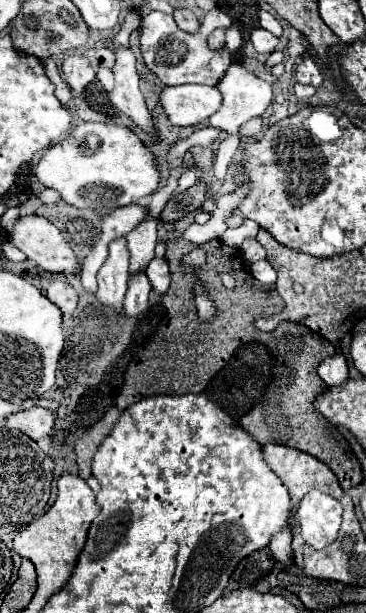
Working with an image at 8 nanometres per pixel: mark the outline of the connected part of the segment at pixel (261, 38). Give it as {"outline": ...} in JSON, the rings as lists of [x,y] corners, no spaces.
{"outline":[[[259,27],[259,29],[255,29],[255,31],[251,33],[251,43],[253,43],[253,47],[255,47],[259,53],[269,55],[269,53],[275,51],[279,39],[277,39],[275,35],[271,35],[269,31],[265,31],[265,29]]]}

